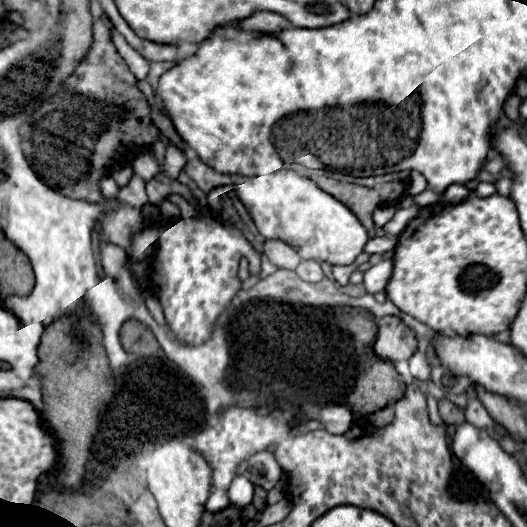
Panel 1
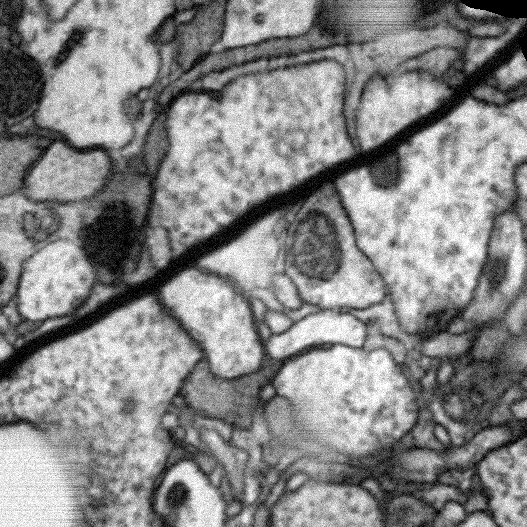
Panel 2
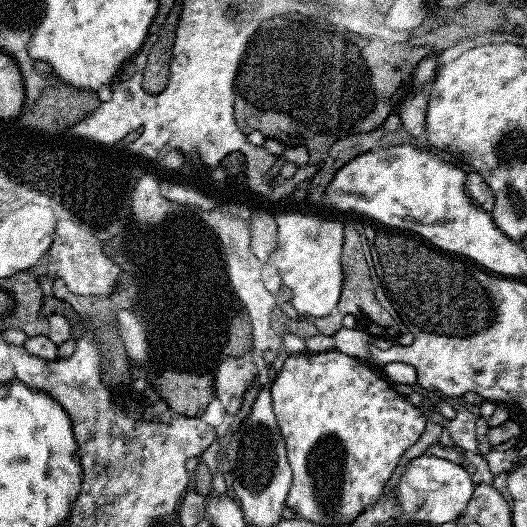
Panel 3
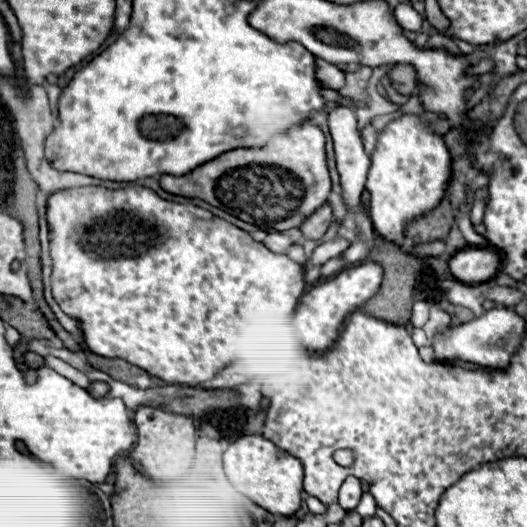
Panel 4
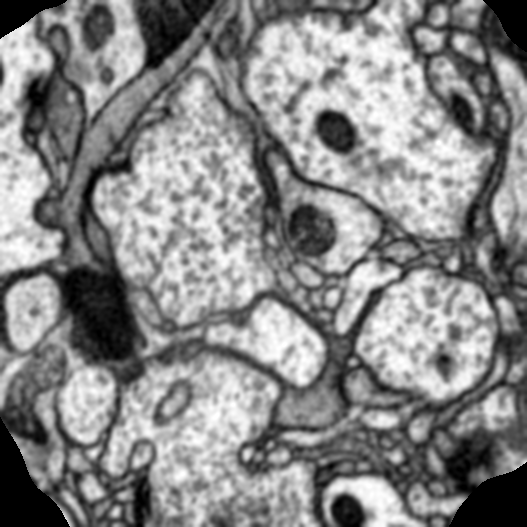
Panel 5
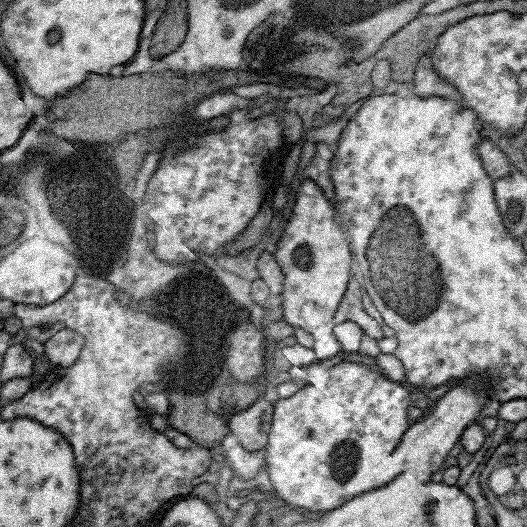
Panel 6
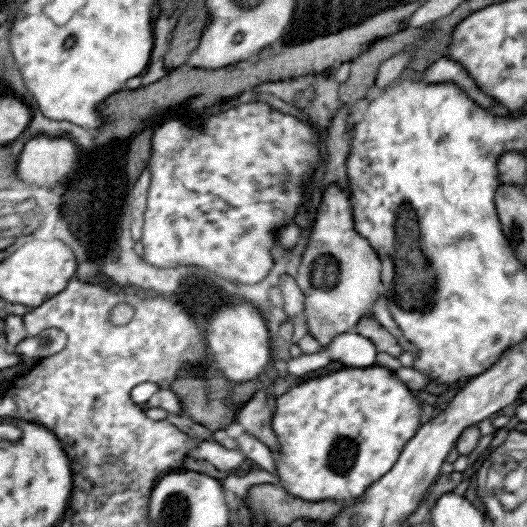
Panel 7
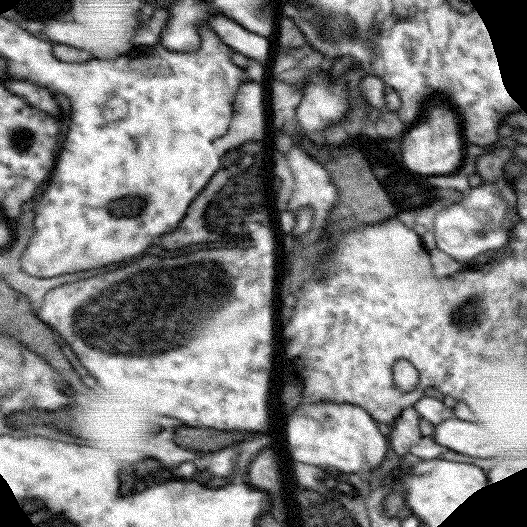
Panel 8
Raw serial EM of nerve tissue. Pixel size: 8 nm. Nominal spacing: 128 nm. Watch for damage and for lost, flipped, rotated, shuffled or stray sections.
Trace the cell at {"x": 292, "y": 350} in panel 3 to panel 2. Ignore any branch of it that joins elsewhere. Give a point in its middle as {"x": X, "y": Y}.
{"x": 318, "y": 329}

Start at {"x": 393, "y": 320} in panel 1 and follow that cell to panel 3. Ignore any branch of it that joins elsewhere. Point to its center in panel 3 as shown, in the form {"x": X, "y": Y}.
{"x": 236, "y": 376}

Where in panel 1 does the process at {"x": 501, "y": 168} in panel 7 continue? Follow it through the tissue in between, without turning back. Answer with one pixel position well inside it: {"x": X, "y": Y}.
{"x": 265, "y": 20}

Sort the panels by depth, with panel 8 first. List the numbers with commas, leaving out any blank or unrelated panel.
8, 4, 2, 5, 7, 6, 1, 3

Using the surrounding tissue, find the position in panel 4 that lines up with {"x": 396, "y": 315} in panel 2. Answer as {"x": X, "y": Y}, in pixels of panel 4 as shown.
{"x": 334, "y": 122}

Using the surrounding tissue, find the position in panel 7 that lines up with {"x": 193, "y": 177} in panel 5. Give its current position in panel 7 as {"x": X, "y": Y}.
{"x": 255, "y": 155}

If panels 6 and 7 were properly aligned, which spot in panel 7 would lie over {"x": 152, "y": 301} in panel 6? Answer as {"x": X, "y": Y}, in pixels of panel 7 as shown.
{"x": 143, "y": 294}

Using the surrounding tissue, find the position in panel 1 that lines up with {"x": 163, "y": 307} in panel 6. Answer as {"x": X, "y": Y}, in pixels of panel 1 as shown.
{"x": 261, "y": 366}

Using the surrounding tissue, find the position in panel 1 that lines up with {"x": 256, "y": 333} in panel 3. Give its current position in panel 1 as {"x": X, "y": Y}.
{"x": 352, "y": 308}

